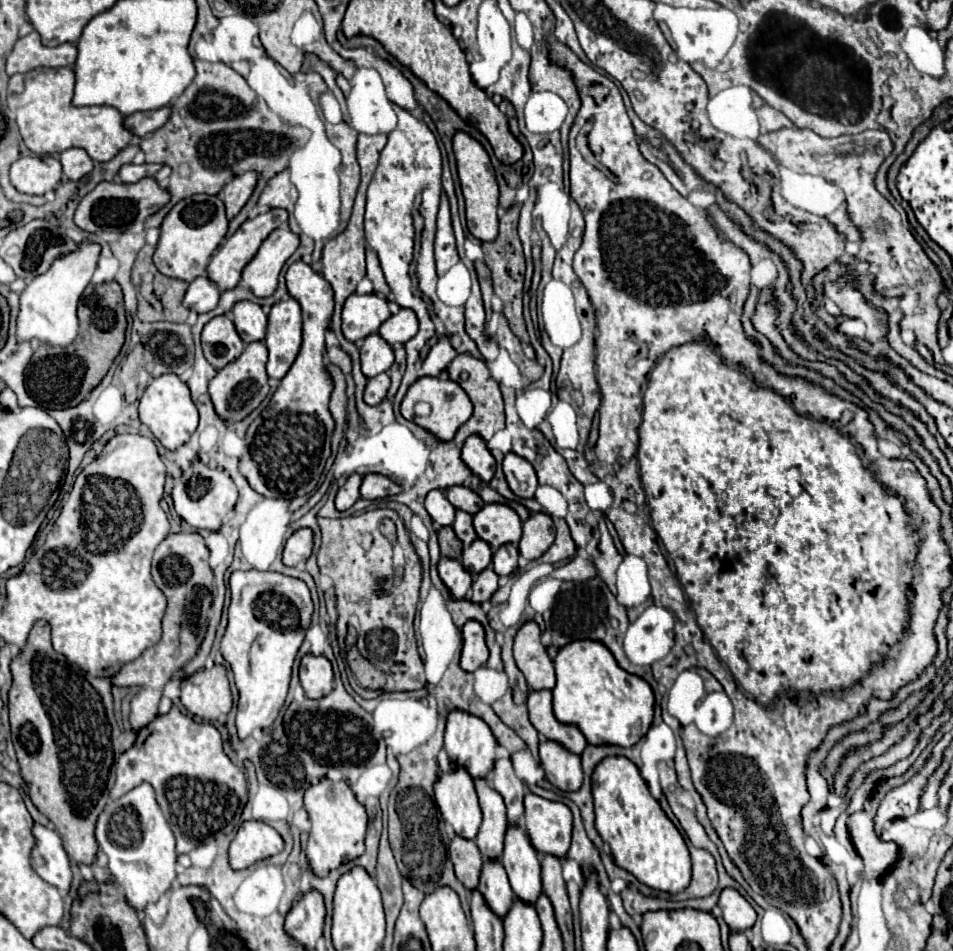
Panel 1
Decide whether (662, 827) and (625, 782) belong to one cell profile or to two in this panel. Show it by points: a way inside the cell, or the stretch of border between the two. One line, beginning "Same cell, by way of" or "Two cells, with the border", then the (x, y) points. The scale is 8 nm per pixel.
Same cell, by way of (655, 813)

